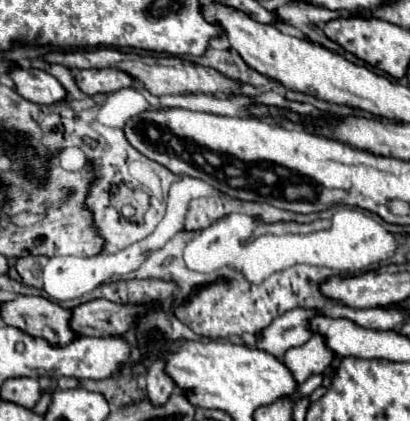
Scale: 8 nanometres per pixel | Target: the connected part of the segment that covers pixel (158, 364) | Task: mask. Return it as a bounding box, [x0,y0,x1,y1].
[147,359,177,405]

